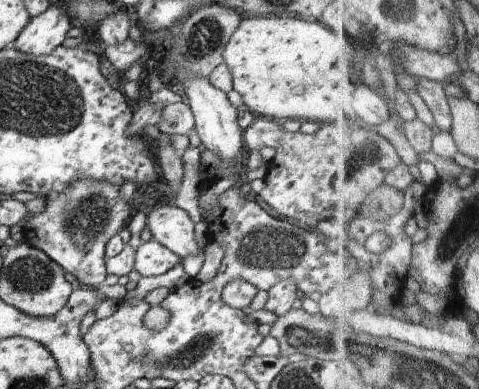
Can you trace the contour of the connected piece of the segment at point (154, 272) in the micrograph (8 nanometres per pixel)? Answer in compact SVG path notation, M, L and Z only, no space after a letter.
M152 239L146 244L142 243L136 250L133 269L142 277L156 277L169 272L182 262L180 256Z

